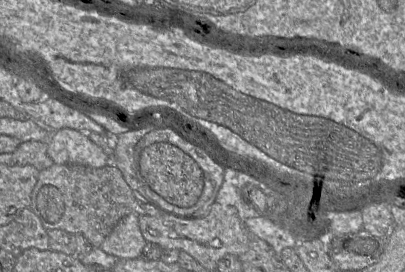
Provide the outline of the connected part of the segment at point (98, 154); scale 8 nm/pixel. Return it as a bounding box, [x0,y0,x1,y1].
[47,128,110,168]

